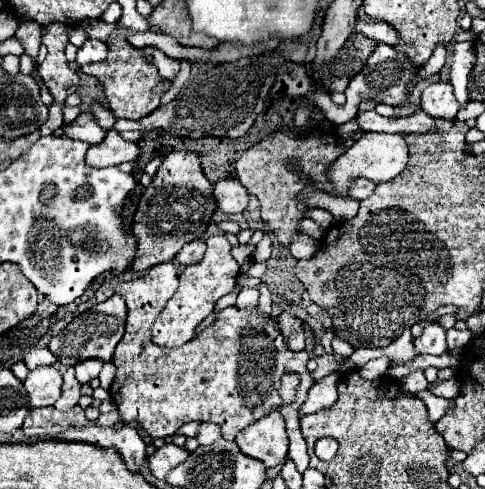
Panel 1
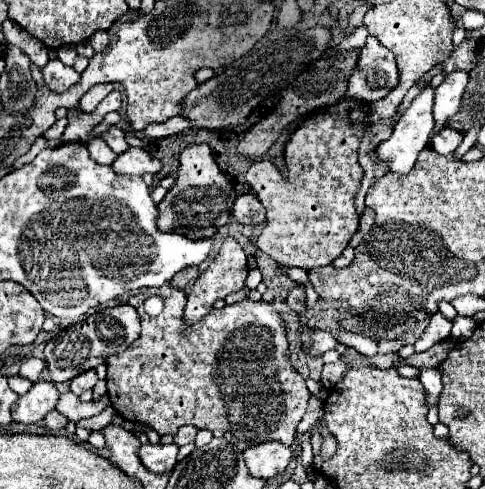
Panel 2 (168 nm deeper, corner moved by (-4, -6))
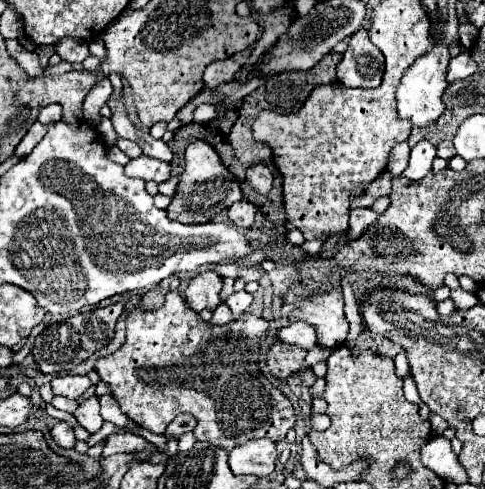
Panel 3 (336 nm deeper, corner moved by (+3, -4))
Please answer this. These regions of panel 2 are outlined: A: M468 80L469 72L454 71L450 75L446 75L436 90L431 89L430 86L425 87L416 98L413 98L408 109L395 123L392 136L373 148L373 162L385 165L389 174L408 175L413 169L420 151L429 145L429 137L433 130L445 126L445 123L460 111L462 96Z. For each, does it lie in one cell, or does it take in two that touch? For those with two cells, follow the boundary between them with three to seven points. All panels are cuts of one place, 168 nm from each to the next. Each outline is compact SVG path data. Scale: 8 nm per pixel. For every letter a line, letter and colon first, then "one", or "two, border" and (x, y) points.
A: two, border (435, 90), (432, 115), (436, 128)

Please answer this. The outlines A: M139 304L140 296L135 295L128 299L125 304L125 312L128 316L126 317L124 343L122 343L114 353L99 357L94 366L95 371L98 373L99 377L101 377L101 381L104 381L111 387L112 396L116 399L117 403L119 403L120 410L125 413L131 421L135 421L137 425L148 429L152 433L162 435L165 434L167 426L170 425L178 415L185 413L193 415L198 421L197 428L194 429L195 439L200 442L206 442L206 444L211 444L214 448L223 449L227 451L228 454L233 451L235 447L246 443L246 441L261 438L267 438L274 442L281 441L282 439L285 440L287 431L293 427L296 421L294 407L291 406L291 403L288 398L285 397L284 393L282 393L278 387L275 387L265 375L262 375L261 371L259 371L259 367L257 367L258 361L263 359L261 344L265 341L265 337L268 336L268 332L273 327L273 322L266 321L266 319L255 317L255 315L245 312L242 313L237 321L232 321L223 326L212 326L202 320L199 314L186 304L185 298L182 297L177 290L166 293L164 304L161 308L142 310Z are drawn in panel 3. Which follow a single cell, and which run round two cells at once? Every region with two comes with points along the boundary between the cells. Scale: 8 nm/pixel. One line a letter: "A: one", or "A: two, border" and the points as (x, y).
A: one

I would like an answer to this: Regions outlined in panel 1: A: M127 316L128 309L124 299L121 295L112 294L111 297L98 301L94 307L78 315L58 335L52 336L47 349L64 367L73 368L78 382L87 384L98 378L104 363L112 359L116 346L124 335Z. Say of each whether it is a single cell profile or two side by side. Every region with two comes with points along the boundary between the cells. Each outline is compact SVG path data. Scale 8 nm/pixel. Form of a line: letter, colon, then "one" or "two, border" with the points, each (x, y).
A: two, border (103, 363), (98, 359), (85, 359), (80, 360), (72, 367)

